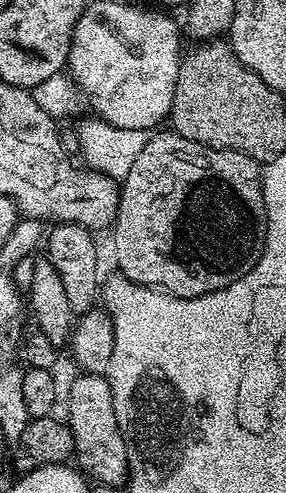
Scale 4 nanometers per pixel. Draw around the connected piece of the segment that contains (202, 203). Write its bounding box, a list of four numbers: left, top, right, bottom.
[113,132,267,297]

